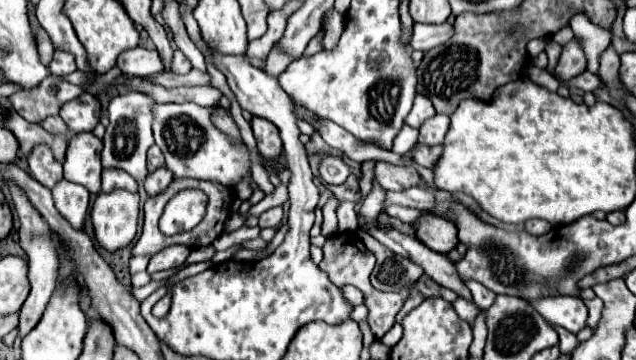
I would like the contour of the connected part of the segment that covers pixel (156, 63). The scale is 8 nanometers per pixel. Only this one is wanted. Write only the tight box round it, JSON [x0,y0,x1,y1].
[117,46,165,78]

